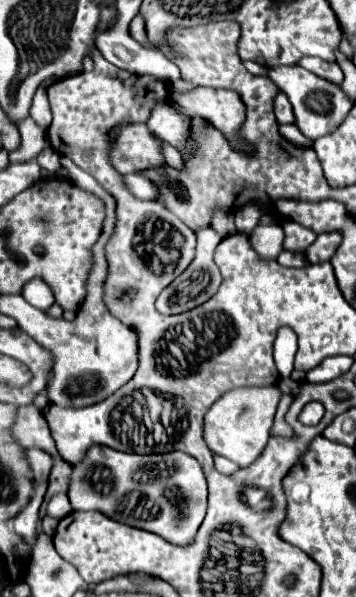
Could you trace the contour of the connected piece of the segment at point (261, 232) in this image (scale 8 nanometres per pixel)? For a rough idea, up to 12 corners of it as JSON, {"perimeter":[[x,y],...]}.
{"perimeter":[[259,224],[253,248],[261,258],[283,250],[283,228]]}

